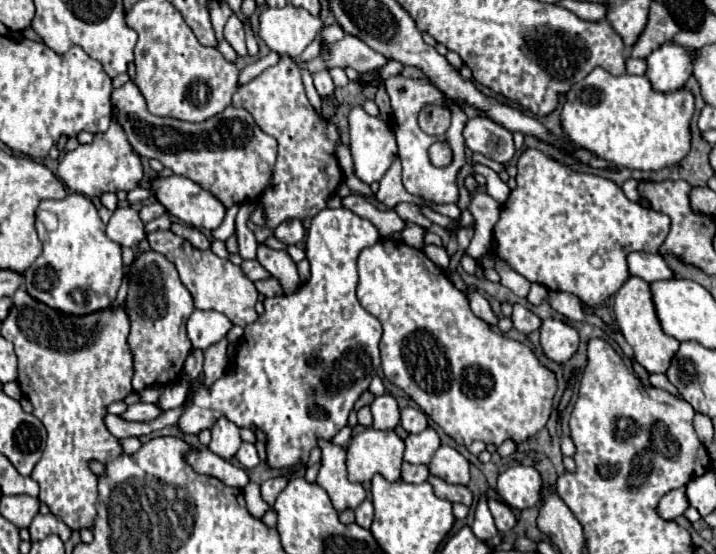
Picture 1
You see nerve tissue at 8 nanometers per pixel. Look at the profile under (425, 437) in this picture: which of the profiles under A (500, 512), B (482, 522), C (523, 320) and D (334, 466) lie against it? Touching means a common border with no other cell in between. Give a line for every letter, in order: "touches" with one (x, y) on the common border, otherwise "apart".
A: apart
B: apart
C: apart
D: apart

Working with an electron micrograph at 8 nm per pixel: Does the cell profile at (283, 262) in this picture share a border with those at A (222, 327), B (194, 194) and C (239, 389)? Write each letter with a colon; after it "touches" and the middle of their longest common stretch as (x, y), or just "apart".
A: apart
B: apart
C: touches (293, 291)

